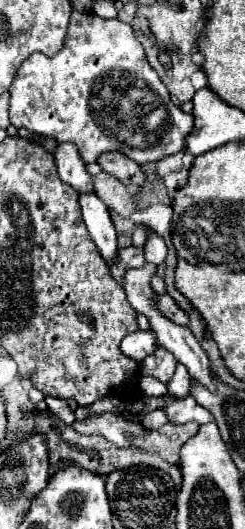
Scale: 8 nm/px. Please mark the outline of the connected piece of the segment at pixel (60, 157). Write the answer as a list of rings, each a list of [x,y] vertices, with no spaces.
[[[58,144],[54,152],[54,160],[58,166],[60,180],[70,184],[78,194],[96,194],[94,178],[92,174],[88,174],[86,162],[82,160],[74,144]]]

